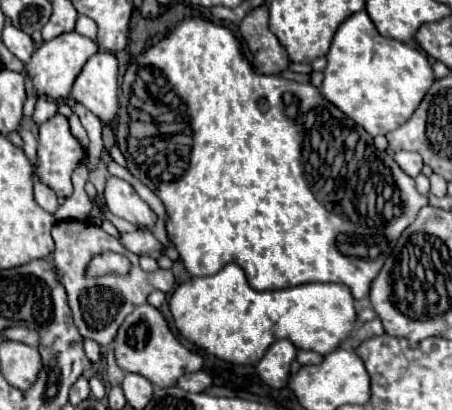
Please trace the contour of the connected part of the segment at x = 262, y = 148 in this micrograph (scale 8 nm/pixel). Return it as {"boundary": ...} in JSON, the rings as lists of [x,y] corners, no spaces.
{"boundary":[[[185,19],[165,39],[143,51],[143,57],[139,57],[135,63],[127,67],[117,115],[119,115],[119,149],[127,161],[127,169],[133,177],[137,177],[163,201],[167,211],[167,221],[165,221],[167,237],[179,251],[185,269],[197,277],[213,275],[221,271],[223,265],[237,263],[245,271],[249,285],[257,291],[285,289],[309,281],[323,281],[323,283],[347,285],[353,293],[353,299],[359,301],[369,295],[371,281],[377,277],[385,259],[389,257],[391,253],[389,243],[395,243],[399,235],[415,221],[419,209],[429,203],[429,199],[415,189],[415,181],[385,151],[375,153],[373,137],[363,127],[355,125],[335,105],[323,99],[317,87],[313,87],[311,83],[297,83],[275,75],[271,77],[257,75],[251,69],[247,57],[243,55],[235,35],[227,27],[213,25],[211,21]]]}

